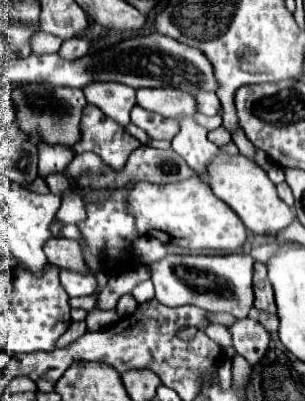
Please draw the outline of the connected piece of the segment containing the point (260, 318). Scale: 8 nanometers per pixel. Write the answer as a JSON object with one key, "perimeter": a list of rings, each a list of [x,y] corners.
{"perimeter":[[[251,309],[249,311],[249,315],[247,315],[249,319],[255,319],[257,323],[261,323],[265,329],[267,329],[267,333],[277,333],[277,329],[279,329],[279,317],[277,317],[277,313],[261,313],[259,309]]]}

